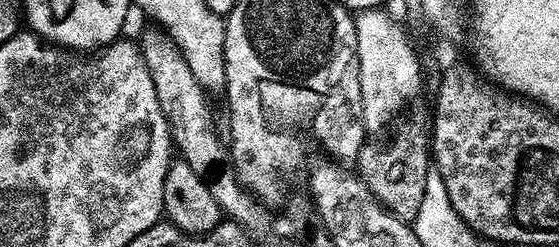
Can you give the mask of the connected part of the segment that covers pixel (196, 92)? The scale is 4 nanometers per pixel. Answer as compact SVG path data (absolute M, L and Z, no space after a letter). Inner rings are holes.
M150 27L142 37L139 37L140 51L146 68L149 69L153 79L154 88L157 89L157 99L165 113L167 123L171 127L172 142L180 158L202 177L217 168L229 157L226 144L223 143L215 127L215 119L208 105L209 97L204 89L197 83L180 48L166 34L164 30Z

